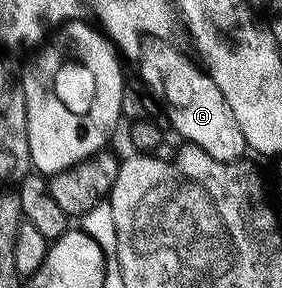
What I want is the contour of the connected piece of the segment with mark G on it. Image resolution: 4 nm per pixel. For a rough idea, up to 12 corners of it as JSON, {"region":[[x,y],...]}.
{"region":[[168,39],[143,42],[140,77],[189,146],[227,165],[246,139],[212,77]]}

